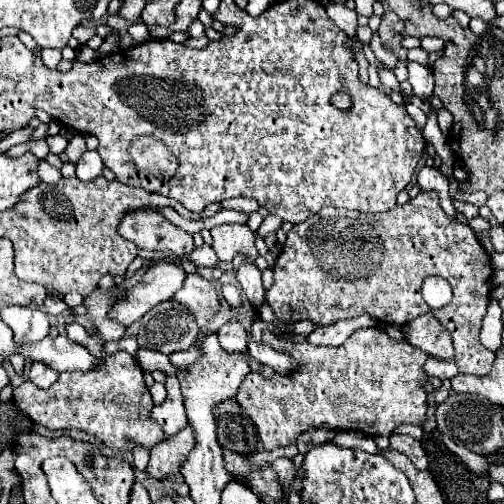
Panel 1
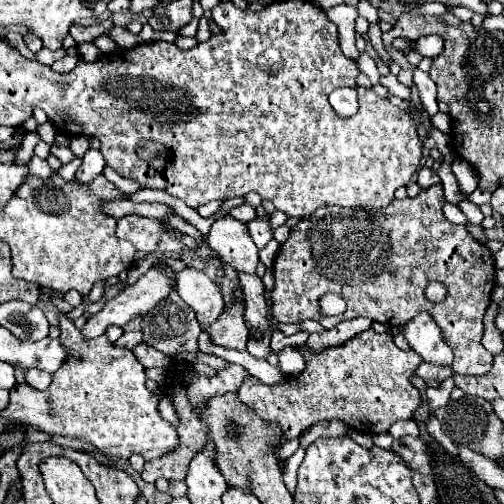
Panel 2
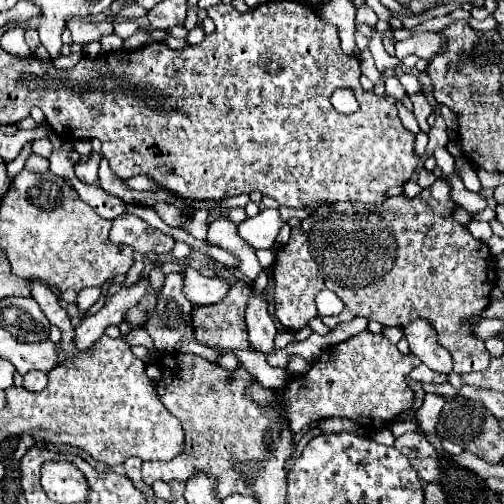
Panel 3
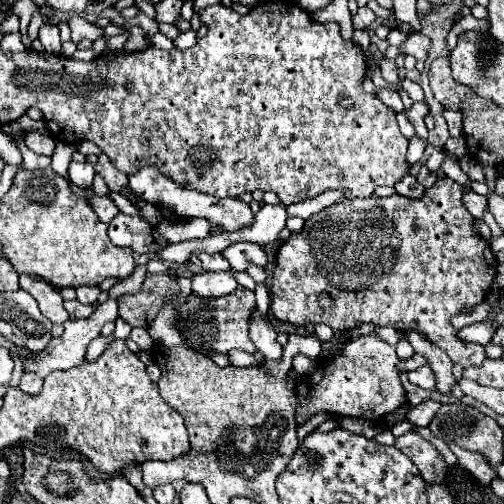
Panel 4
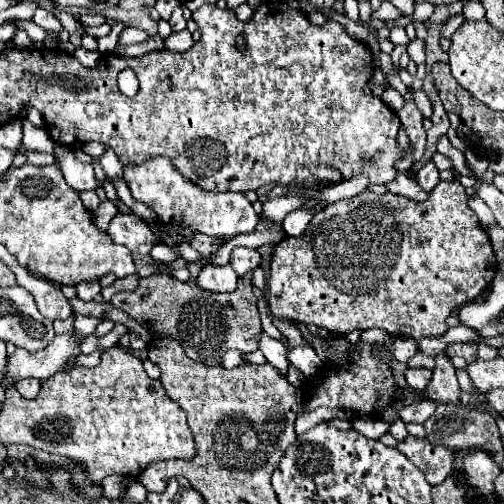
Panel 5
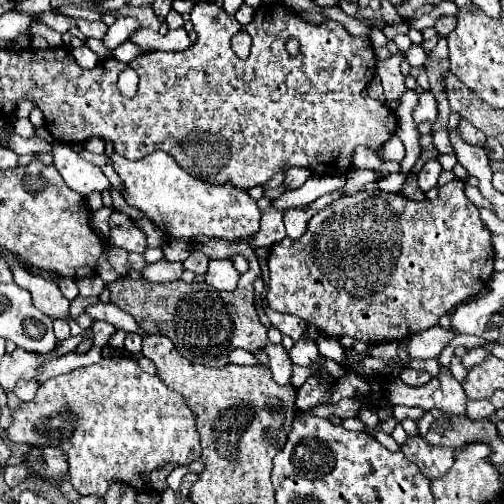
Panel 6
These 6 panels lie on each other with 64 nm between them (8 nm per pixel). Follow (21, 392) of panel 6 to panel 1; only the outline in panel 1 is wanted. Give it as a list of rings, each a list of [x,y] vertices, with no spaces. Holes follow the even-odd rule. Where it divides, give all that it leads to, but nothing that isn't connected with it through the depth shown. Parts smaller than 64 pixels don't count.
[[[36,362],[36,364],[32,364],[32,366],[30,366],[28,378],[30,378],[38,388],[50,388],[50,386],[56,382],[58,372],[54,372],[54,370],[50,370],[48,366],[44,366],[44,364]]]

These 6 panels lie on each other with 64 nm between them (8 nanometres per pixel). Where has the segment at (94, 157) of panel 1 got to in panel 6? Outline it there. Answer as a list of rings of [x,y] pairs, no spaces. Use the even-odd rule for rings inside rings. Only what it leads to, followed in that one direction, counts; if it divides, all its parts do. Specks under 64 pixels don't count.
[[[54,142],[54,166],[58,168],[64,182],[78,194],[88,196],[90,192],[104,192],[110,188],[108,178],[98,166],[80,158],[68,144]]]

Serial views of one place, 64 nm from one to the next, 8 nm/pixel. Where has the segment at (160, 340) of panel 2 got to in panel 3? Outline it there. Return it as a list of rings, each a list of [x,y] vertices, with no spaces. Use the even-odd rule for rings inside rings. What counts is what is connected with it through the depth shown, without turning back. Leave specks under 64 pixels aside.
[[[168,274],[166,276],[166,284],[162,288],[156,312],[154,312],[154,316],[148,320],[148,324],[144,328],[150,334],[150,338],[154,340],[154,346],[156,346],[158,352],[166,352],[166,354],[170,354],[170,352],[192,352],[192,354],[204,356],[210,362],[218,362],[220,352],[216,352],[216,350],[212,350],[208,346],[198,344],[196,338],[194,338],[194,330],[192,330],[192,324],[190,324],[192,304],[184,296],[182,286],[184,286],[184,282],[182,282],[180,274]]]

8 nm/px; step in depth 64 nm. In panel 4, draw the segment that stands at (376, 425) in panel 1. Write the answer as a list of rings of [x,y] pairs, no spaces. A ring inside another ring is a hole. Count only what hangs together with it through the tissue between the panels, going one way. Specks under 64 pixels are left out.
[[[376,334],[352,338],[344,344],[344,348],[334,358],[322,360],[322,364],[312,376],[300,378],[296,386],[296,394],[298,394],[296,420],[298,424],[302,424],[308,420],[308,416],[326,410],[338,416],[354,416],[354,418],[366,418],[370,422],[376,422],[384,414],[406,404],[406,392],[400,384],[398,372],[412,370],[422,364],[426,364],[426,358],[420,354],[414,354],[408,360],[400,360],[396,356],[394,346],[382,342]]]

